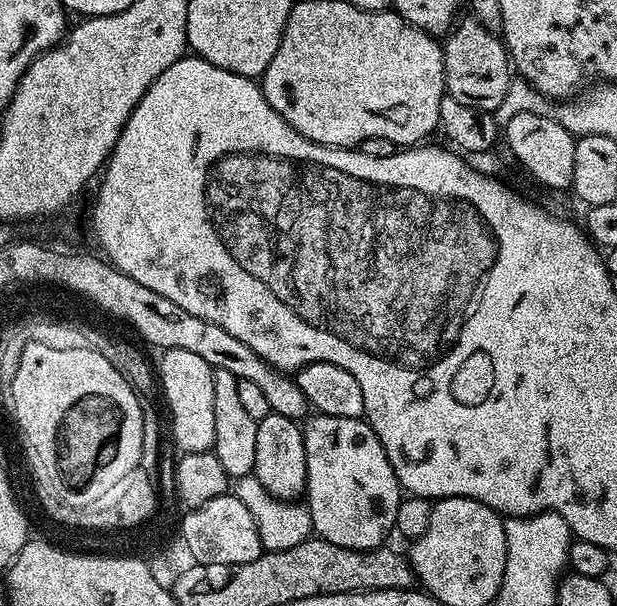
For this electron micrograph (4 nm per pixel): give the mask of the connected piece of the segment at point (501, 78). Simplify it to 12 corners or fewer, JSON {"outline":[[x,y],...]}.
{"outline":[[473,17],[445,36],[447,95],[497,112],[512,82],[505,42]]}

